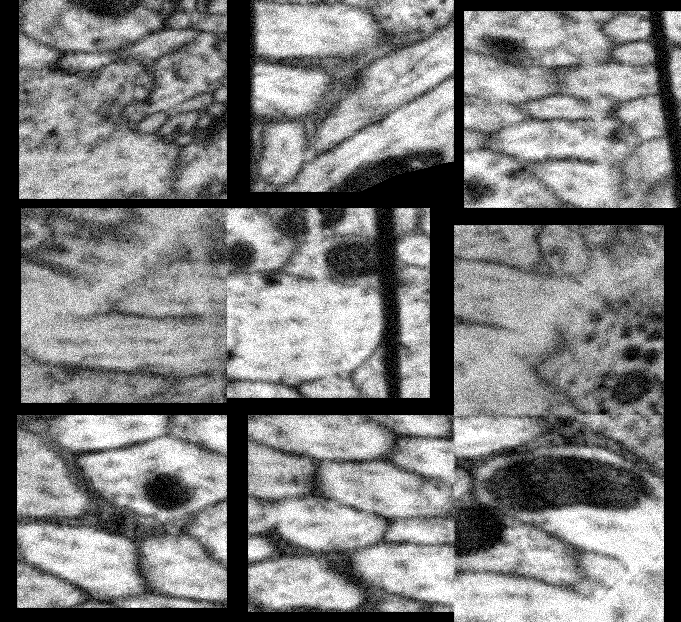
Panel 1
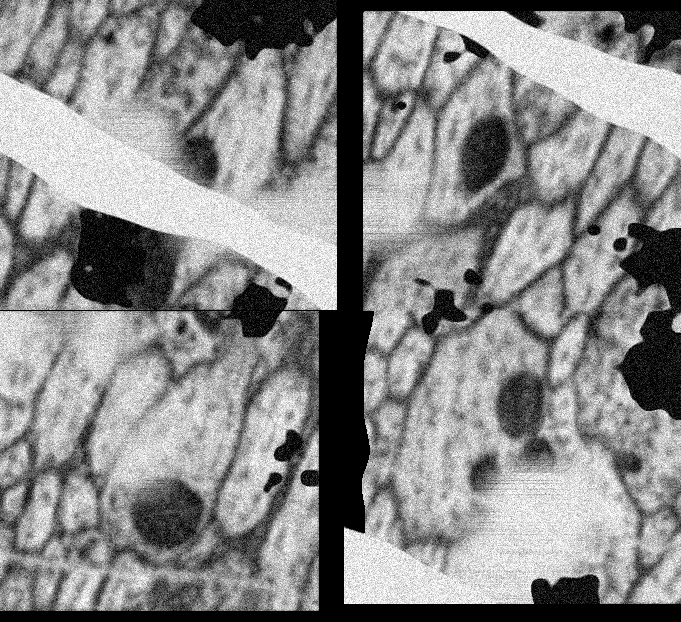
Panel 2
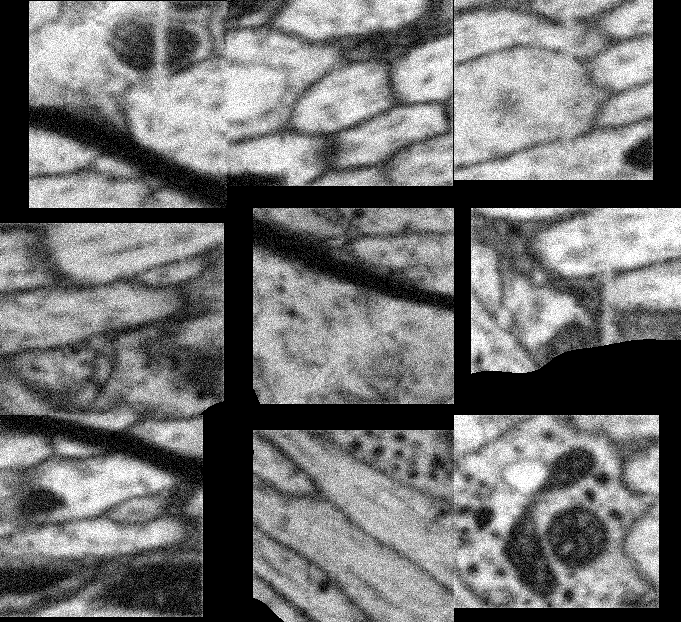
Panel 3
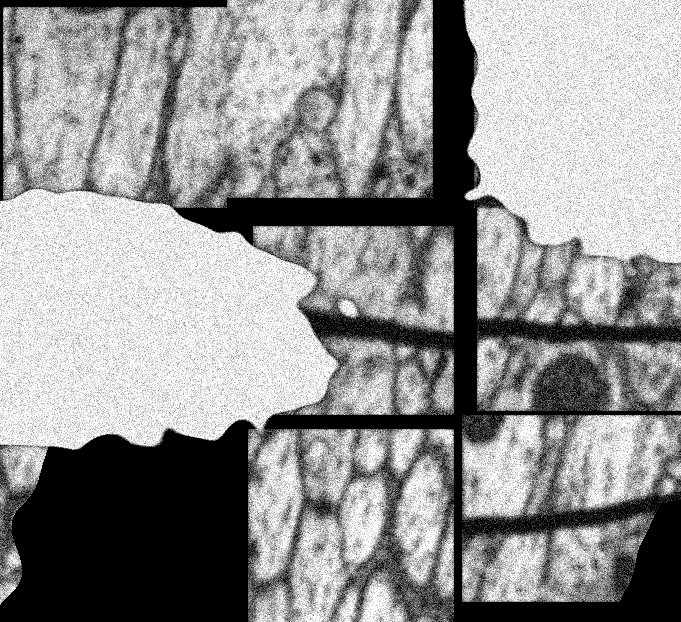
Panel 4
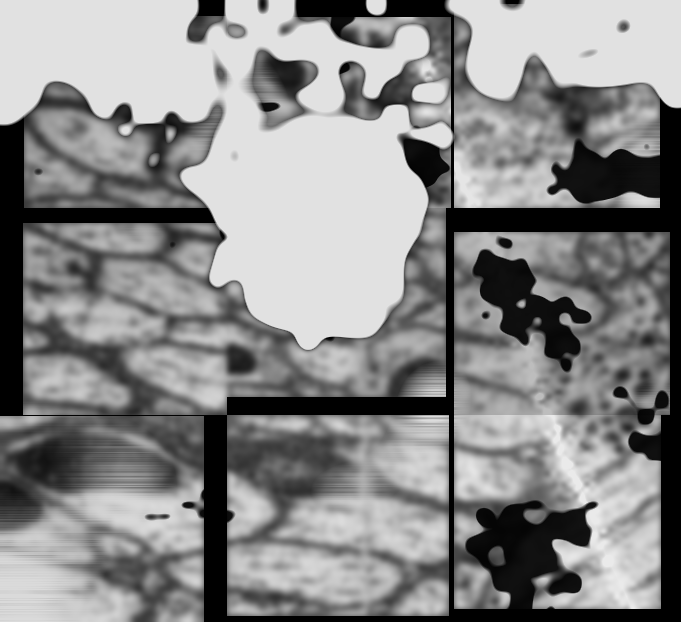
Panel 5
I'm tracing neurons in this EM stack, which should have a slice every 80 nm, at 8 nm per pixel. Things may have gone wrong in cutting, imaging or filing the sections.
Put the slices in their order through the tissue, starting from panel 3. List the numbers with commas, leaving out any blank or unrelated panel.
3, 5, 1, 2, 4

